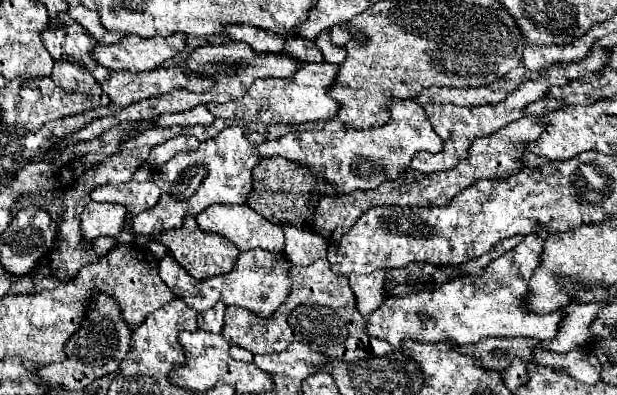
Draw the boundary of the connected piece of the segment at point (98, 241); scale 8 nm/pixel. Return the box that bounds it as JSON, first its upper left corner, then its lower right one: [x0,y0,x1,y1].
[93,236,117,256]

